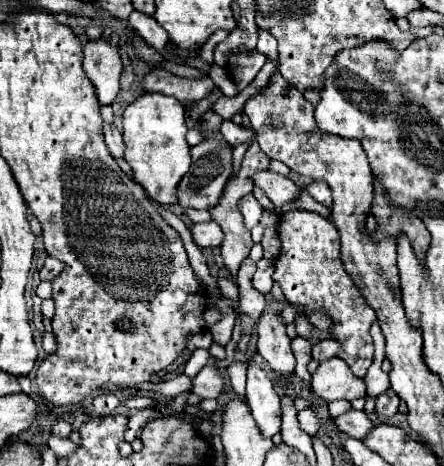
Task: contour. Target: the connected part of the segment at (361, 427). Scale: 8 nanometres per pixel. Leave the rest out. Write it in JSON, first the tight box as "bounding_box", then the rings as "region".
{"bounding_box":[336,410,372,440],"region":[[[348,410],[346,414],[336,418],[336,424],[342,432],[346,432],[358,440],[362,440],[364,434],[368,434],[368,430],[372,430],[372,422],[368,420],[368,416],[362,410]]]}

